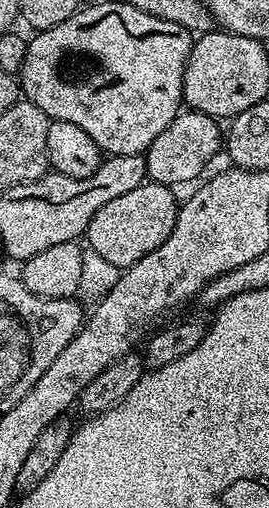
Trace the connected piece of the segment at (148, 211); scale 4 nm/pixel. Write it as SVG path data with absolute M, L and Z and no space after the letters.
M148 179L141 187L133 187L133 191L105 203L89 223L85 234L86 248L97 252L118 271L128 269L137 263L137 259L145 259L145 255L149 255L149 251L157 251L173 231L180 206L180 202L175 201L175 193L172 186L158 185Z

